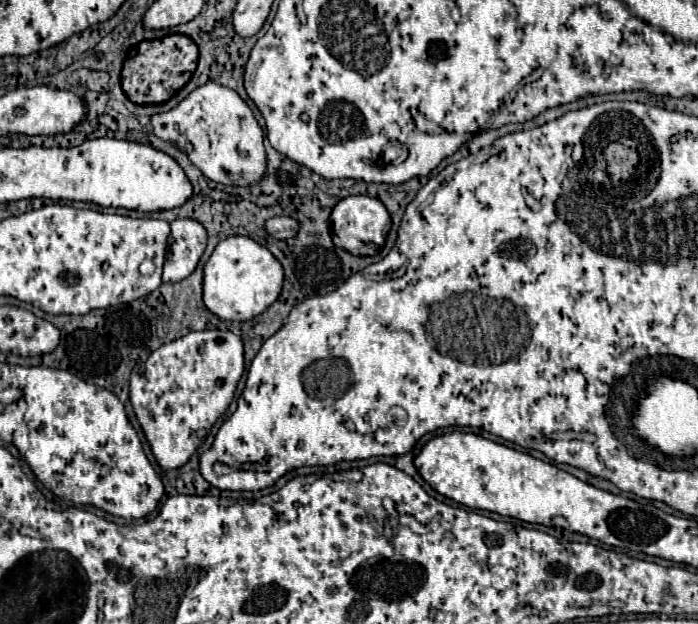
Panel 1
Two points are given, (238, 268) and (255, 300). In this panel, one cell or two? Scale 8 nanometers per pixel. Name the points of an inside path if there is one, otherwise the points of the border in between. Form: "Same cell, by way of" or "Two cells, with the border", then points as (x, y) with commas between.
Same cell, by way of (234, 281)

